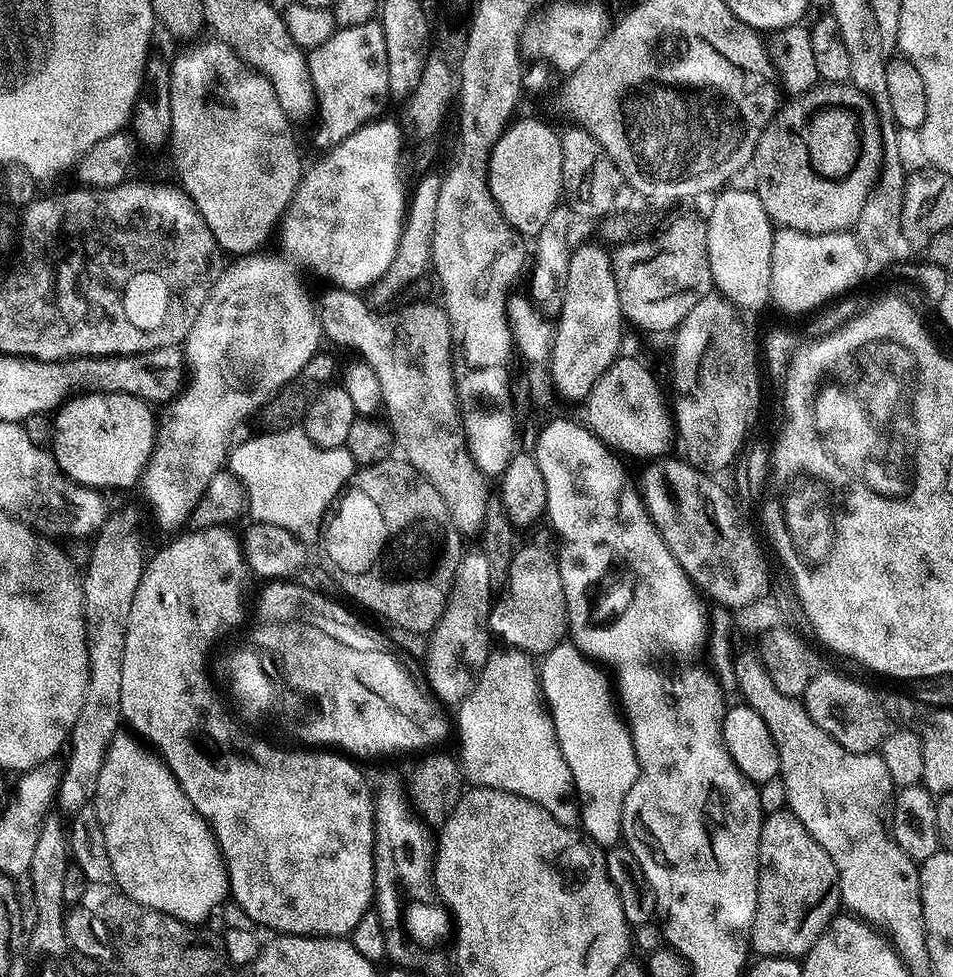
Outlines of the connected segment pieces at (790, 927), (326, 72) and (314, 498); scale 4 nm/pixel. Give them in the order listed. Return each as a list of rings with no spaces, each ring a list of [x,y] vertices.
[[[787,810],[770,812],[763,817],[760,826],[760,859],[766,862],[757,878],[756,916],[752,919],[750,948],[757,957],[791,956],[803,958],[828,929],[828,923],[841,907],[840,894],[836,887],[834,862],[818,842],[798,822],[798,818]]]
[[[378,22],[337,28],[322,46],[307,53],[318,116],[324,119],[325,145],[331,146],[371,124],[390,104],[390,78],[386,66],[386,38]]]
[[[300,426],[264,431],[268,432],[237,443],[231,449],[227,467],[242,482],[246,508],[250,516],[252,512],[253,521],[282,526],[301,544],[311,546],[321,539],[326,513],[352,479],[357,461],[347,447],[319,448]]]

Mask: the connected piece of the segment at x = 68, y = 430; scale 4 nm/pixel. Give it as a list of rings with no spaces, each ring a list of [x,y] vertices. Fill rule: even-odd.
[[[89,392],[77,394],[64,401],[54,416],[52,442],[50,451],[56,458],[56,465],[77,484],[87,484],[90,488],[128,488],[135,485],[144,465],[148,461],[148,453],[152,451],[154,439],[154,412],[145,401],[137,396],[121,392]]]

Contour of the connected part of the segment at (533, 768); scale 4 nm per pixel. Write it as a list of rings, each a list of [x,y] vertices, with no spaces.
[[[514,650],[512,652],[496,652],[489,651],[486,662],[482,666],[476,678],[476,683],[472,685],[472,689],[468,695],[460,701],[456,716],[456,724],[460,727],[460,752],[458,751],[458,760],[462,765],[463,779],[469,785],[479,786],[481,788],[497,788],[503,792],[510,794],[518,794],[522,798],[526,798],[530,802],[534,802],[538,806],[542,806],[542,810],[546,810],[546,814],[550,814],[558,823],[567,828],[576,828],[580,824],[580,805],[576,799],[576,787],[574,786],[574,778],[570,774],[570,766],[566,766],[566,758],[562,758],[562,746],[558,746],[558,734],[554,730],[554,722],[552,714],[542,703],[542,689],[538,679],[537,671],[527,664],[525,657]]]

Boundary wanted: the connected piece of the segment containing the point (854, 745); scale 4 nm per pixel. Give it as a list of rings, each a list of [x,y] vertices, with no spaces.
[[[817,671],[804,687],[802,703],[808,717],[846,750],[876,752],[885,738],[886,717],[881,701],[866,685],[859,684],[848,676]]]

